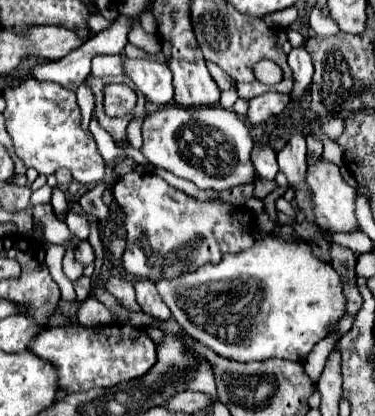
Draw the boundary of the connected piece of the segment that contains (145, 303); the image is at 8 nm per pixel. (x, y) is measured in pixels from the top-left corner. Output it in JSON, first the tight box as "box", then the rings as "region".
{"box":[135,280,171,322],"region":[[[137,280],[135,290],[137,290],[137,302],[145,314],[149,314],[161,322],[169,320],[171,312],[163,304],[163,300],[159,300],[159,292],[155,292],[155,284],[151,280]]]}

